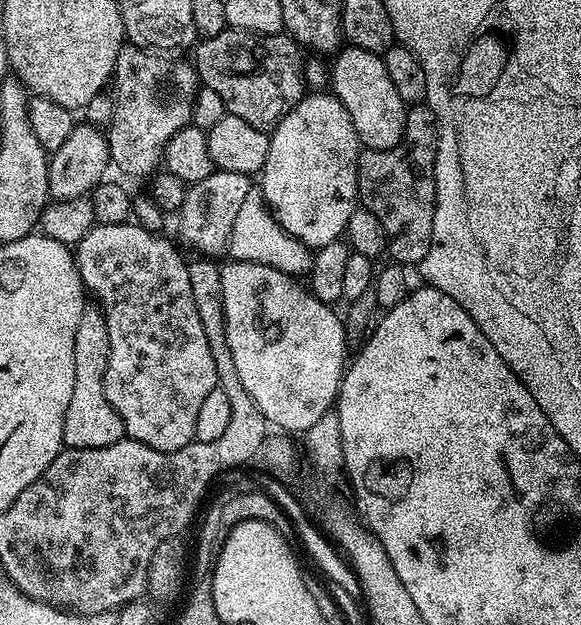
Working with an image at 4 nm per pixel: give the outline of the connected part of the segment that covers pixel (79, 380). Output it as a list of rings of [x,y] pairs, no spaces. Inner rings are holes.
[[[85,307],[82,318],[78,318],[78,334],[74,334],[74,395],[70,398],[70,406],[66,406],[64,419],[64,443],[69,448],[97,448],[110,446],[114,442],[125,439],[126,433],[122,418],[110,406],[110,398],[106,398],[106,366],[110,358],[110,334],[106,330],[106,318],[99,307]]]

